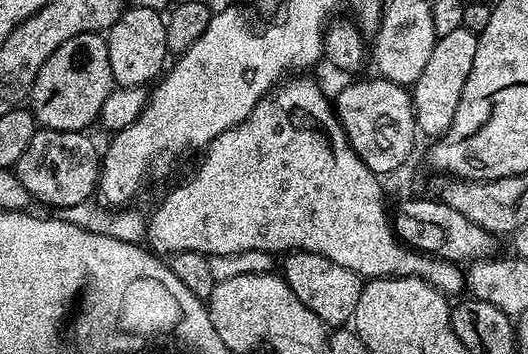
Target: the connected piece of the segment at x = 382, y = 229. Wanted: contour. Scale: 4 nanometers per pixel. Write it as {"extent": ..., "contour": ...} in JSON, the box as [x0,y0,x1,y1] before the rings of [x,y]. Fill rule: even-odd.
{"extent":[148,78,467,296],"contour":[[[292,78],[274,86],[238,126],[231,127],[209,143],[209,155],[202,160],[193,178],[175,187],[158,204],[153,219],[148,219],[148,249],[158,256],[172,256],[184,250],[210,256],[259,250],[269,254],[276,250],[306,250],[327,256],[327,260],[335,260],[335,264],[343,264],[343,268],[351,268],[354,276],[362,274],[365,280],[424,278],[446,296],[464,291],[467,278],[458,263],[443,262],[418,252],[397,237],[390,211],[385,211],[382,179],[372,174],[351,148],[330,95],[328,98],[313,78]]]}

